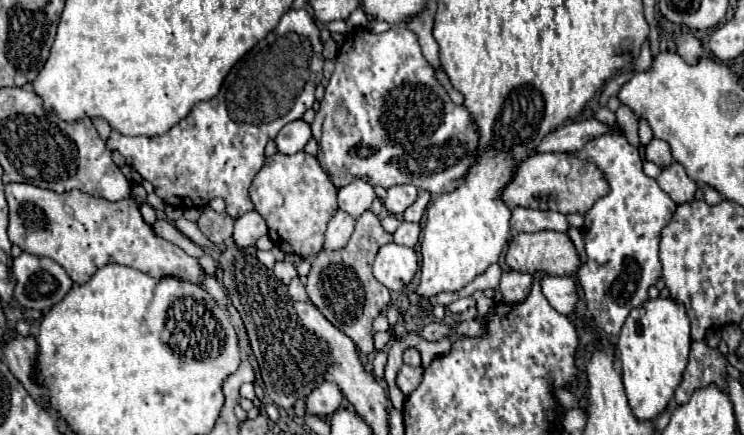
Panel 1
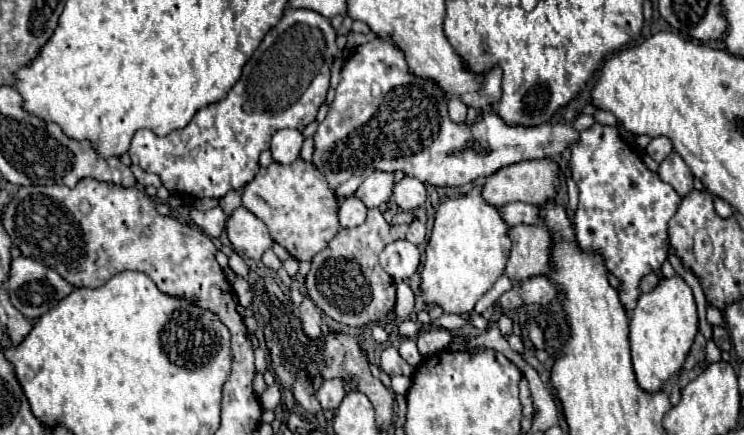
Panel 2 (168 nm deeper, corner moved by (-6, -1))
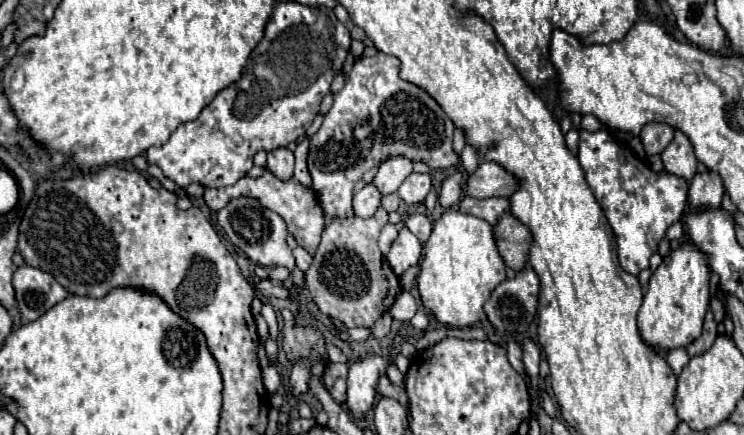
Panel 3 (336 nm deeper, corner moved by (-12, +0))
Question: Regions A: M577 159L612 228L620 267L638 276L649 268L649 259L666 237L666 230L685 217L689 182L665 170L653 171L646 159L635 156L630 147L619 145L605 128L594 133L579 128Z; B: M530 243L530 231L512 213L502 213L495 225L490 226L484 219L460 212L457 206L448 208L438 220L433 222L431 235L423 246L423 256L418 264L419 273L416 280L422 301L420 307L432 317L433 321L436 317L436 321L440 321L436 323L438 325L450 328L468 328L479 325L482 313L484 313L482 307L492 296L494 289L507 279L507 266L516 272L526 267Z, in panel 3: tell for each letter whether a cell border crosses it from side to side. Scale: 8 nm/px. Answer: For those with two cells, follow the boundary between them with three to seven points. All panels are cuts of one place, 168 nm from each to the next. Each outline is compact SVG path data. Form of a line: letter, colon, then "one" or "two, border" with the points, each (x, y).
A: one
B: two, border (493, 226), (492, 238), (499, 256), (506, 266)

